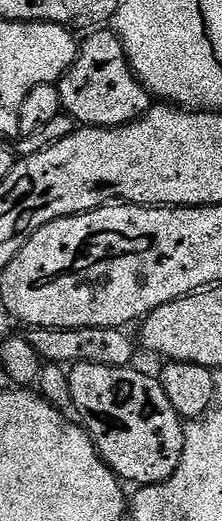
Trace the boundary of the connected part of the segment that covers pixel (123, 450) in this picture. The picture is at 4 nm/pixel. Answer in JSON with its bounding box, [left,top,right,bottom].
[67,361,185,487]

